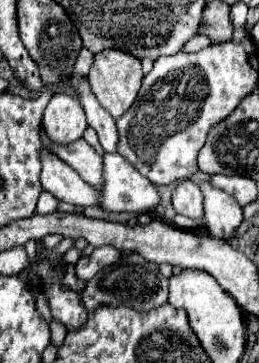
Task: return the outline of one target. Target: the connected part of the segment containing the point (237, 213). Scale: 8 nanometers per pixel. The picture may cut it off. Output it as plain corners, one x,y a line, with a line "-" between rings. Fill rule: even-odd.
203,181
201,191
205,195
205,227
211,237
221,241
235,239
235,229
243,221
243,209
233,199
233,195
211,187
209,181

